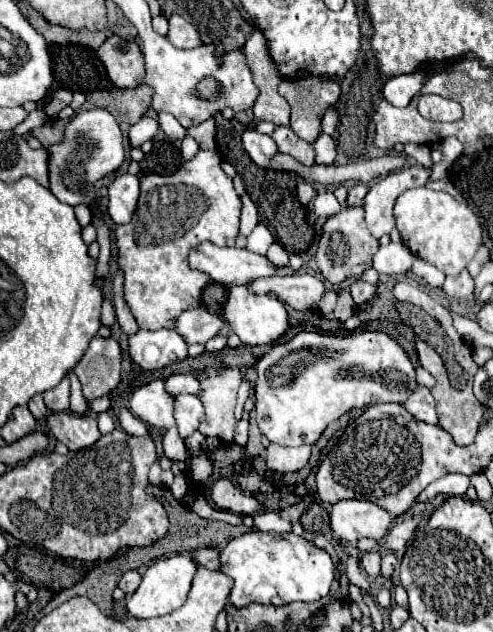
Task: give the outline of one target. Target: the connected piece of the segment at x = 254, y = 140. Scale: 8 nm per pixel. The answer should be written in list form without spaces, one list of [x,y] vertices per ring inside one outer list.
[[[247,129],[241,135],[241,143],[245,147],[245,151],[249,153],[249,157],[259,165],[259,167],[267,167],[271,157],[277,153],[275,141],[269,135],[261,135],[255,129]]]

